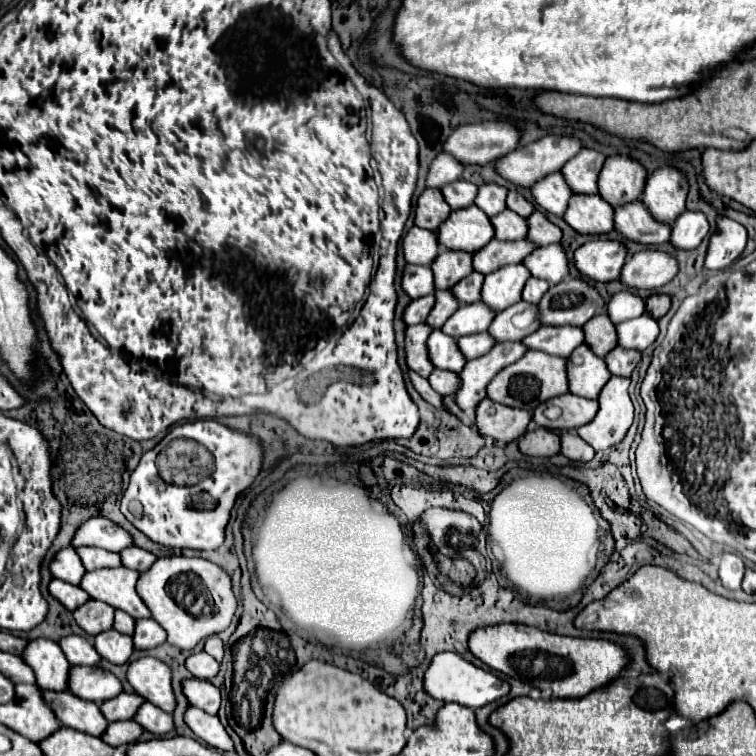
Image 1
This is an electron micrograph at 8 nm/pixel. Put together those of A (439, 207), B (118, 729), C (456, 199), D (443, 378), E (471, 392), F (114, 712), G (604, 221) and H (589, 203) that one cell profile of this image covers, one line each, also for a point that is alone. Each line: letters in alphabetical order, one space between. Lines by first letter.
A
B
C
D
E
F
G H

